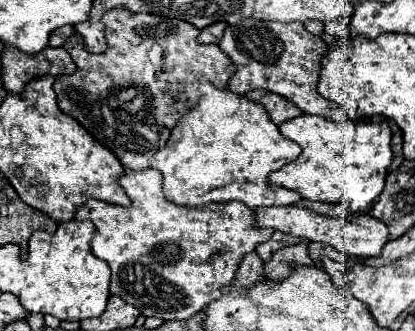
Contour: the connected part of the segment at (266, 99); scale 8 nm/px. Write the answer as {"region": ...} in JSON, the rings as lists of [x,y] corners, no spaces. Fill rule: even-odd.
{"region":[[[251,90],[245,94],[249,100],[253,102],[259,102],[261,106],[265,106],[265,110],[269,112],[271,120],[279,126],[281,122],[289,120],[289,118],[295,118],[301,114],[301,110],[287,98],[281,98],[279,94],[275,92],[267,92],[267,90]]]}

